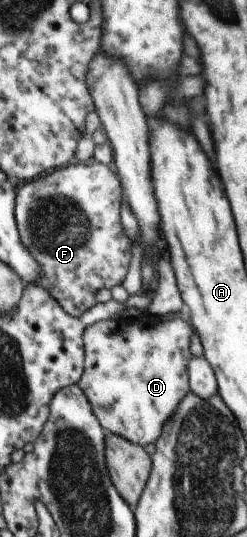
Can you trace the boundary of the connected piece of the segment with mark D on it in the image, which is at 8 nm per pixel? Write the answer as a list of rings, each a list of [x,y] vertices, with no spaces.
[[[142,315],[137,319],[126,316],[106,318],[85,327],[82,333],[83,373],[76,384],[86,394],[90,408],[106,433],[112,433],[142,447],[149,443],[154,444],[159,439],[163,424],[174,416],[184,401],[183,397],[190,392],[187,361],[191,357],[191,335],[191,327],[180,318],[165,321],[151,315]]]

